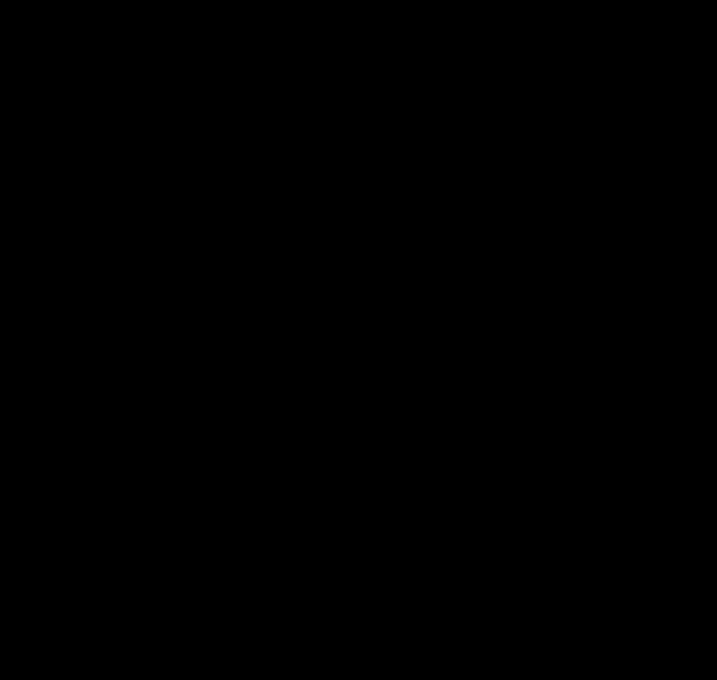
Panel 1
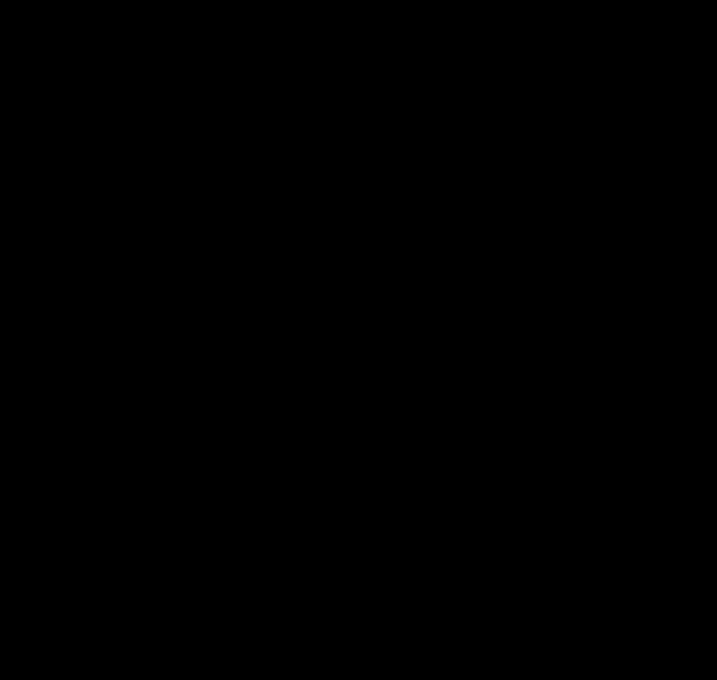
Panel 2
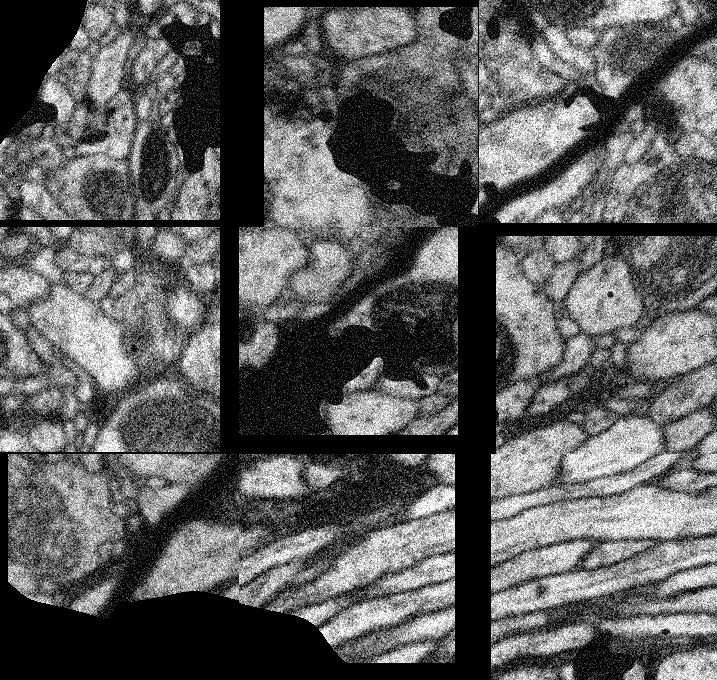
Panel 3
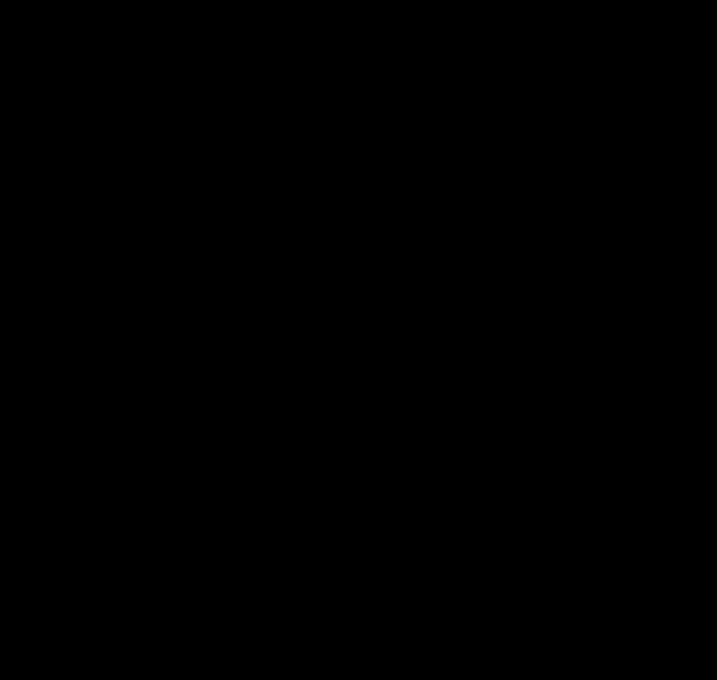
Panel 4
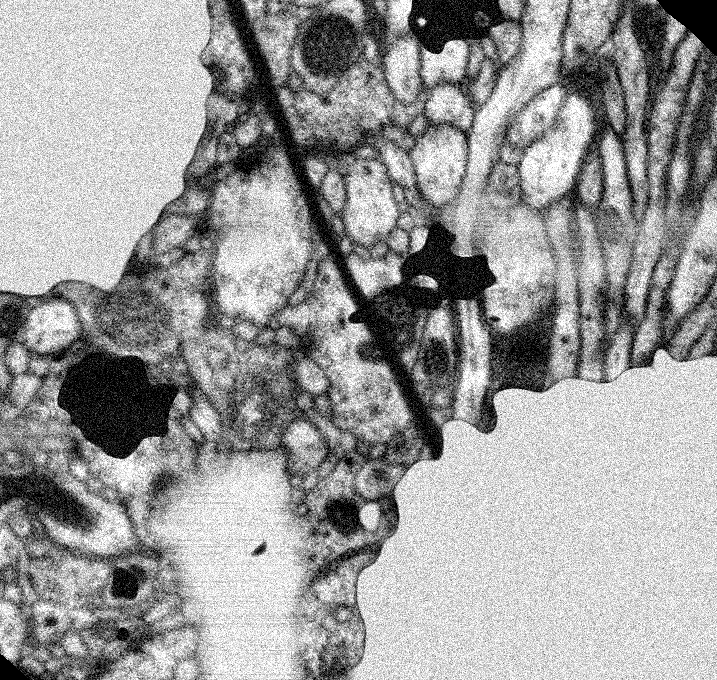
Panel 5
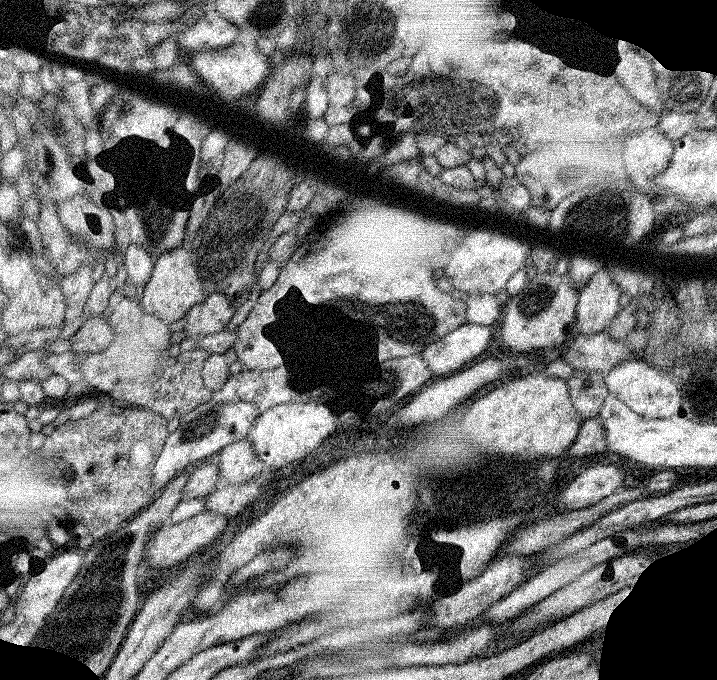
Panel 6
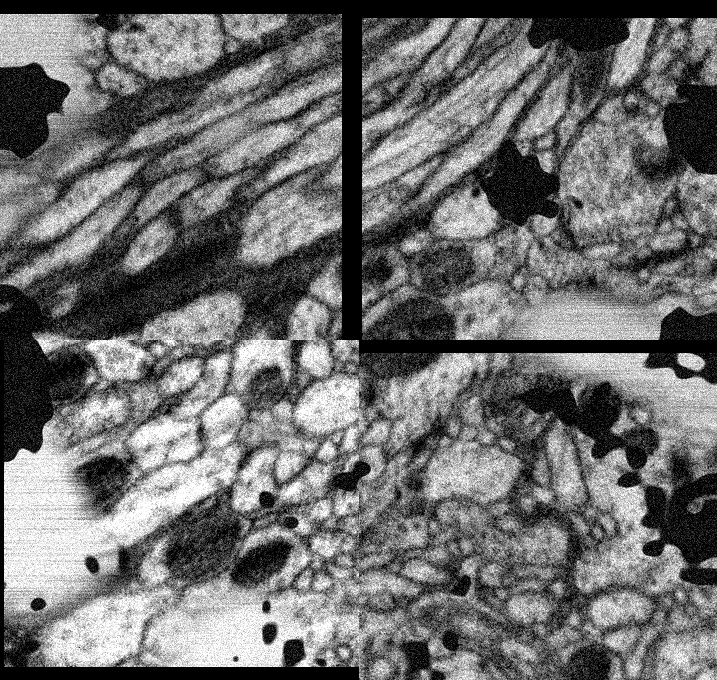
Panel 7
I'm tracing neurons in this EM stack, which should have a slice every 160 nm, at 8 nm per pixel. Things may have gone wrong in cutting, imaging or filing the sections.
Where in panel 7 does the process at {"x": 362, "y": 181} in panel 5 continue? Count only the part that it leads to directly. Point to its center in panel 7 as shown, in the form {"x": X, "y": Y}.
{"x": 336, "y": 404}

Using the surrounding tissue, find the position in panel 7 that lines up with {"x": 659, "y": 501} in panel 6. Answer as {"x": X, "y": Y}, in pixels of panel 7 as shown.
{"x": 50, "y": 288}

